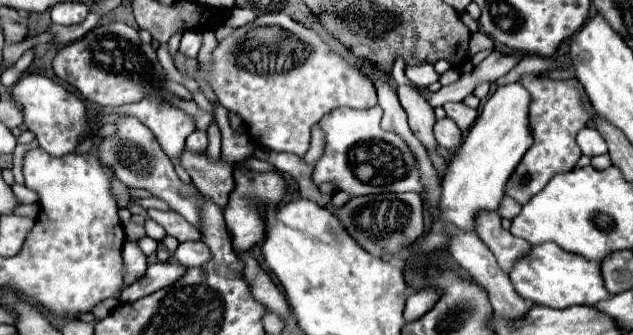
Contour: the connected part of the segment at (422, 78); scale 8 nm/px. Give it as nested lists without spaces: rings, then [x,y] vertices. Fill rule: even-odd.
[[[431,64],[411,66],[411,68],[405,70],[405,76],[407,76],[411,82],[419,84],[419,86],[431,86],[433,82],[439,82],[439,78],[441,78],[441,74],[437,74]]]

